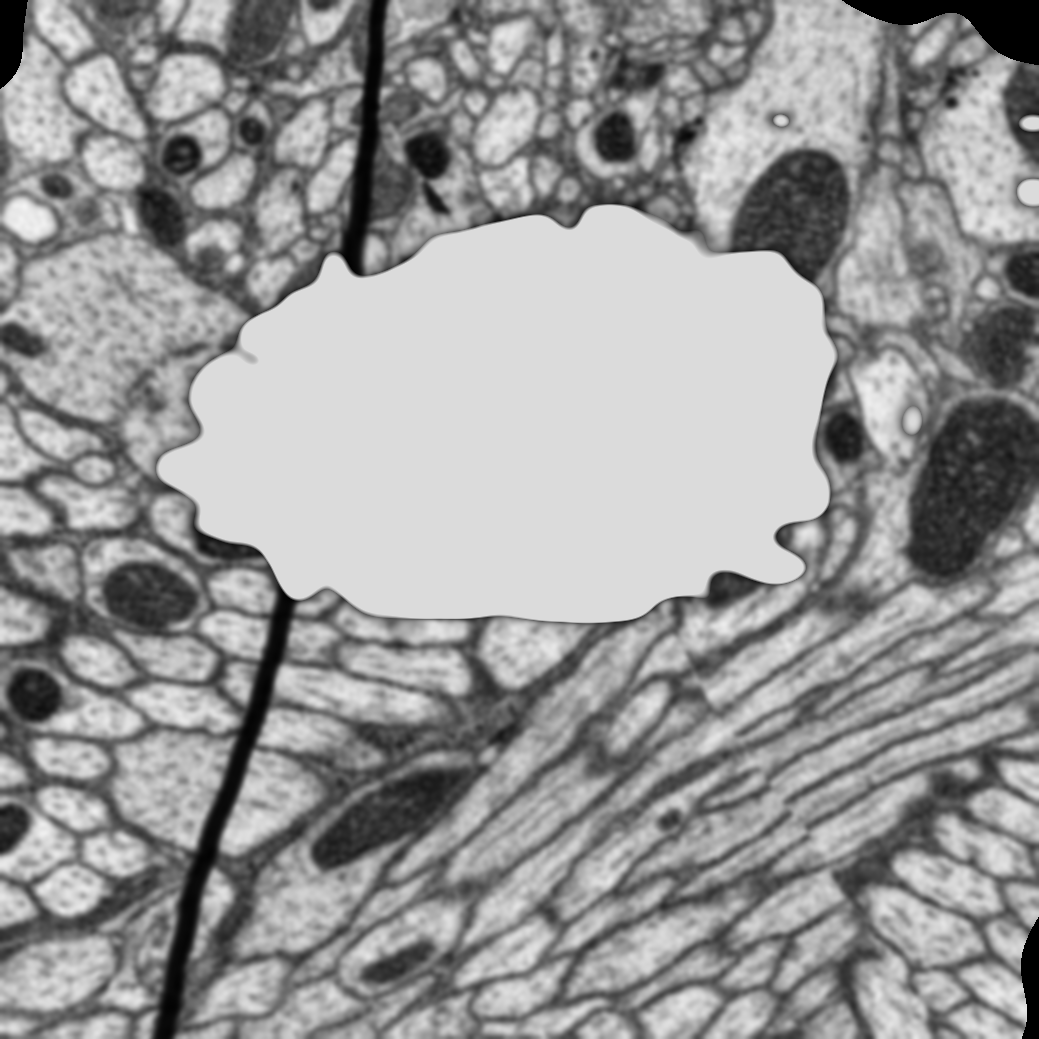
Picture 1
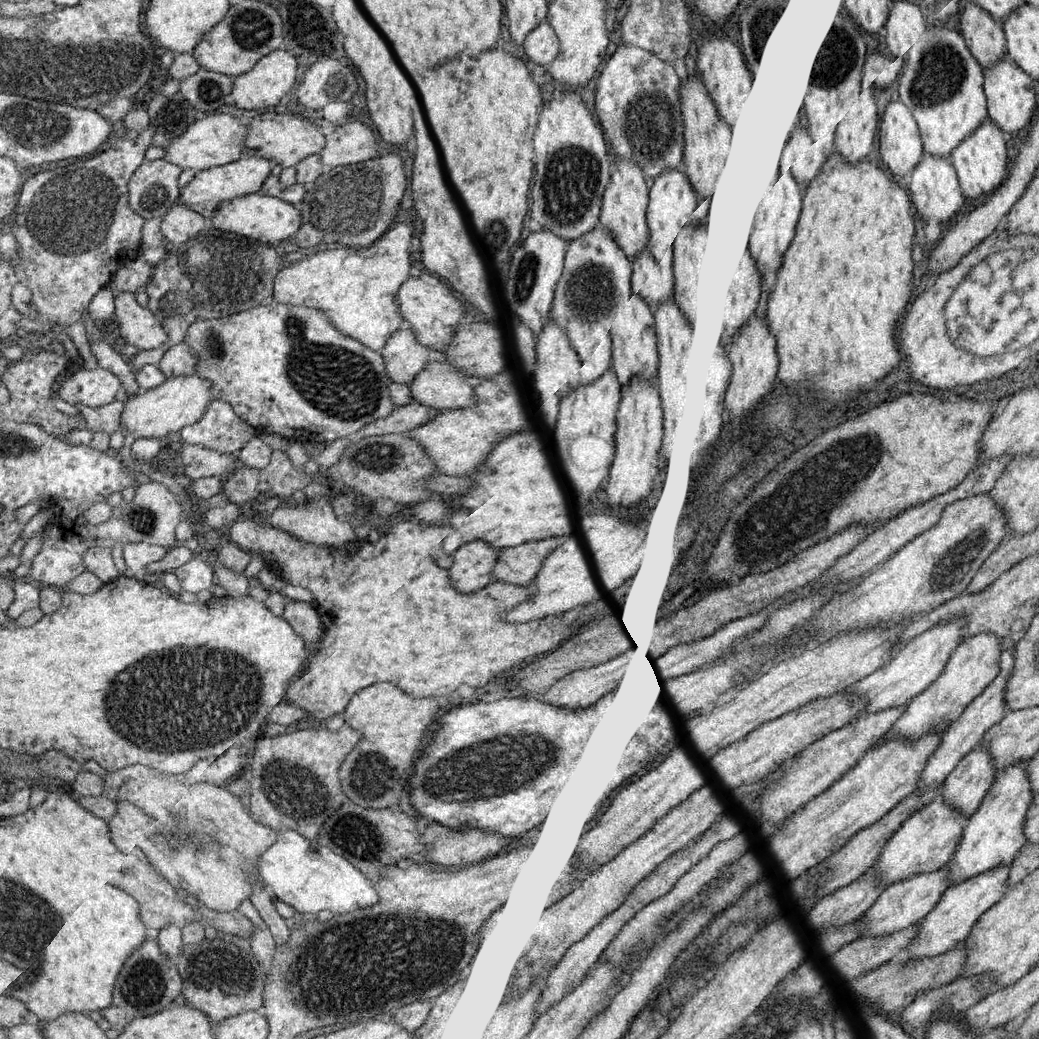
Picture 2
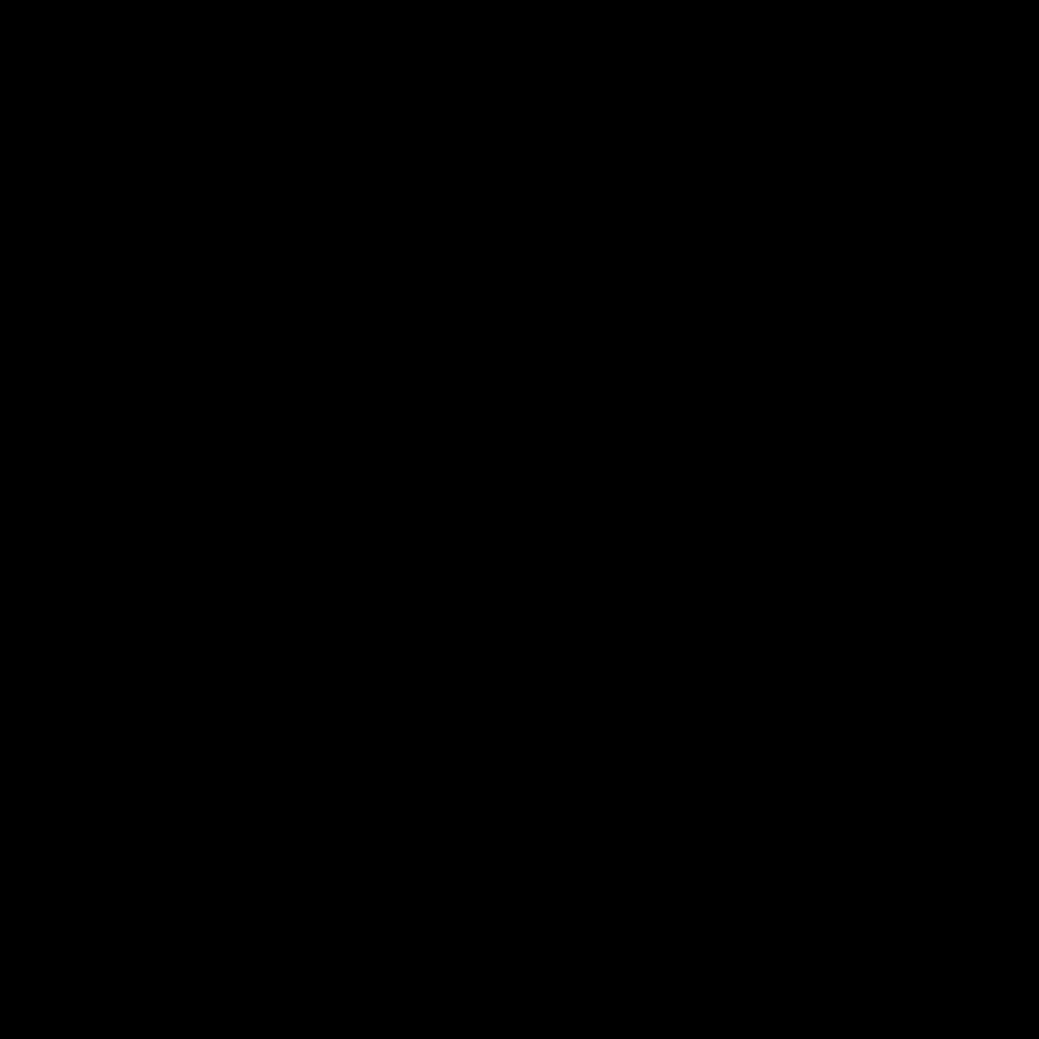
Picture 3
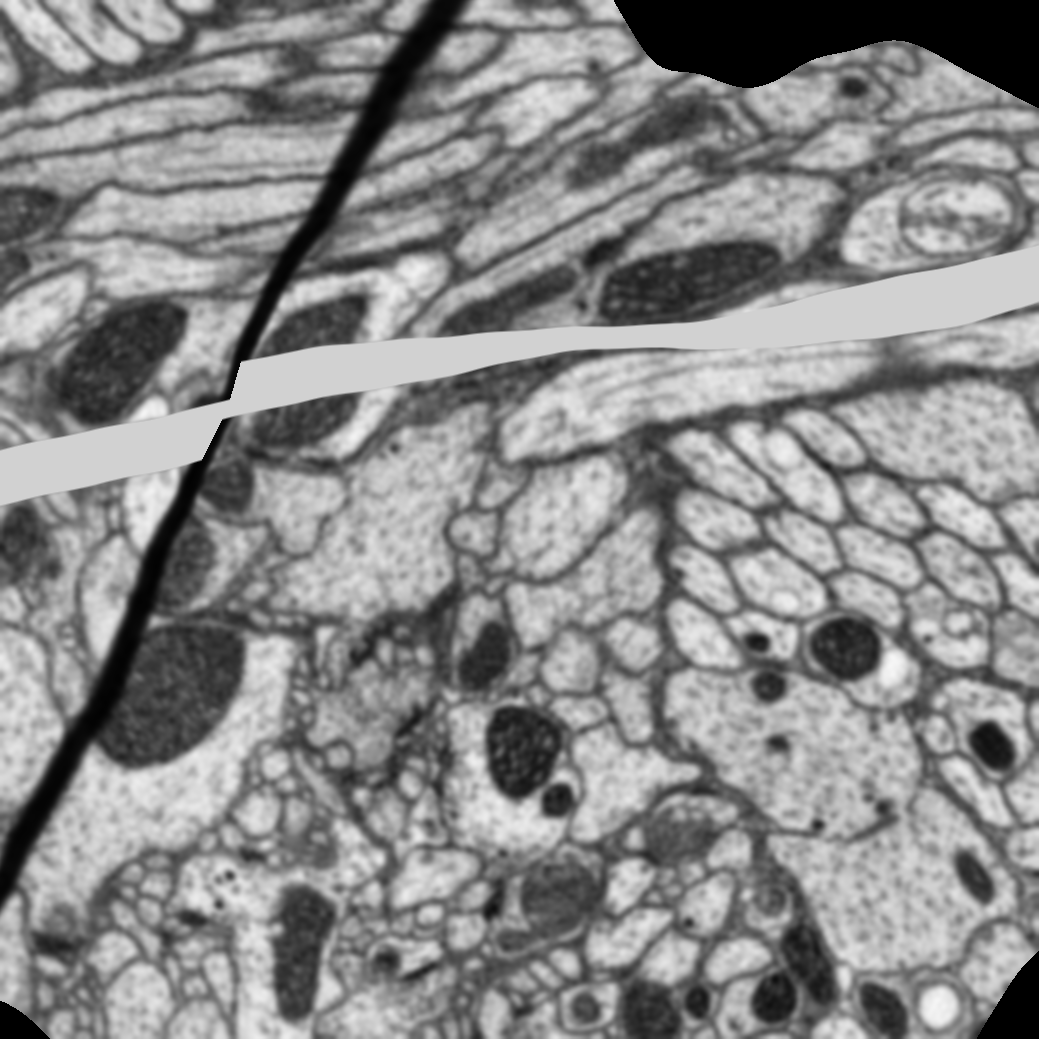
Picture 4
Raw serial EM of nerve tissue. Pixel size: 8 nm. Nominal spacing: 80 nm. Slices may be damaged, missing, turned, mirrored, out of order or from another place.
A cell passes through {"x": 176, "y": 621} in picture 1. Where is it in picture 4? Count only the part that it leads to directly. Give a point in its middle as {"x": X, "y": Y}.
{"x": 926, "y": 606}

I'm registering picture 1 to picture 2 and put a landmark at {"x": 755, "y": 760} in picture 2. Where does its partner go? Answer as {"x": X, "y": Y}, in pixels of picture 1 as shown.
{"x": 657, "y": 832}

